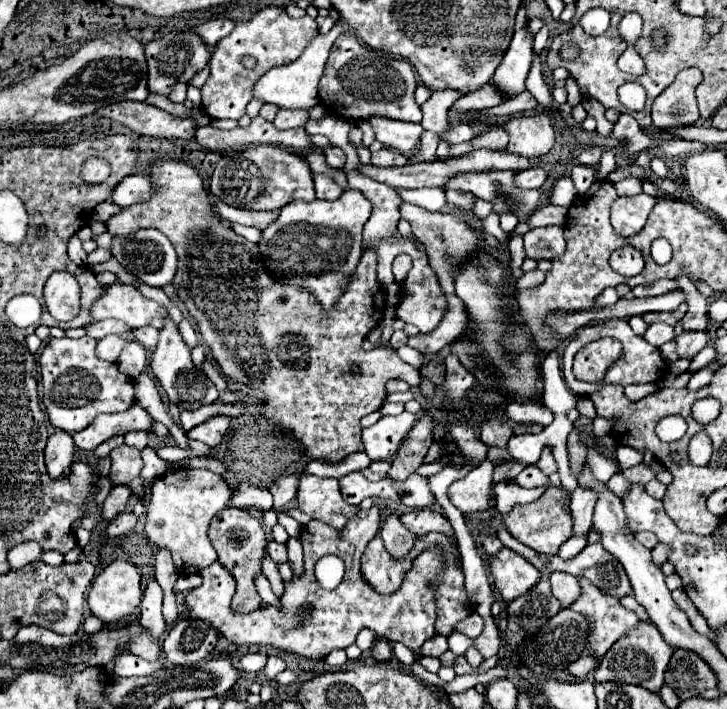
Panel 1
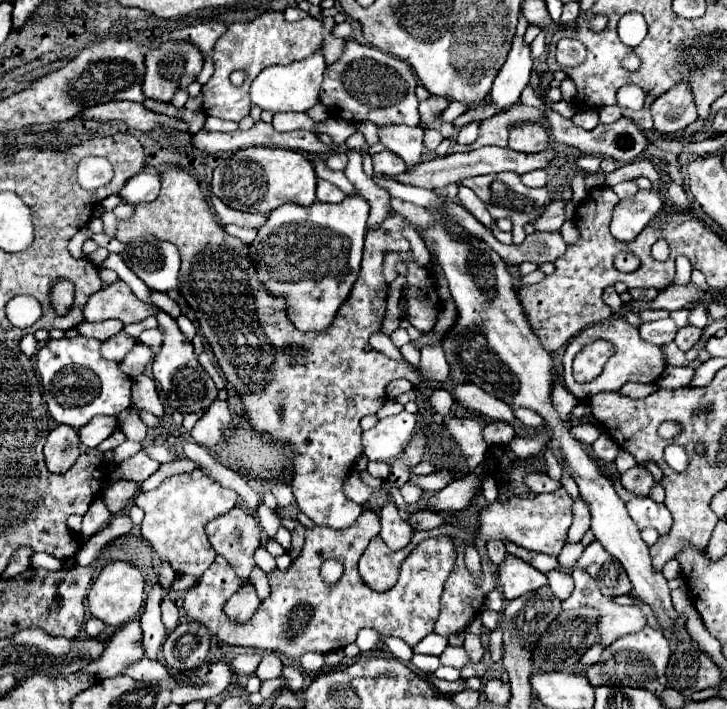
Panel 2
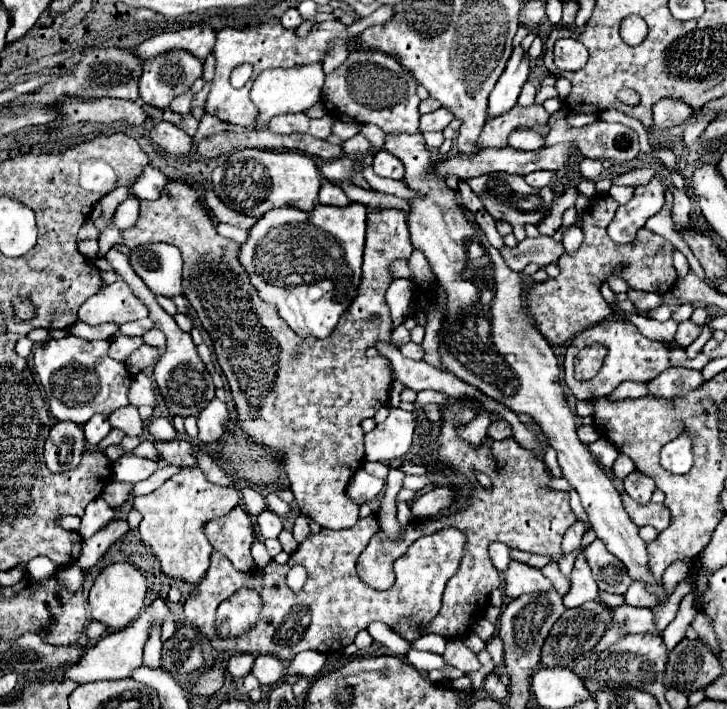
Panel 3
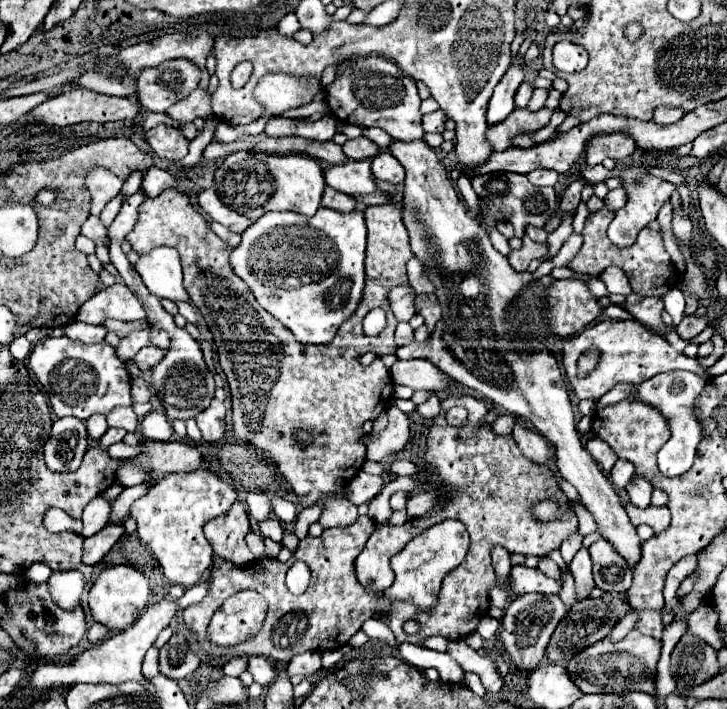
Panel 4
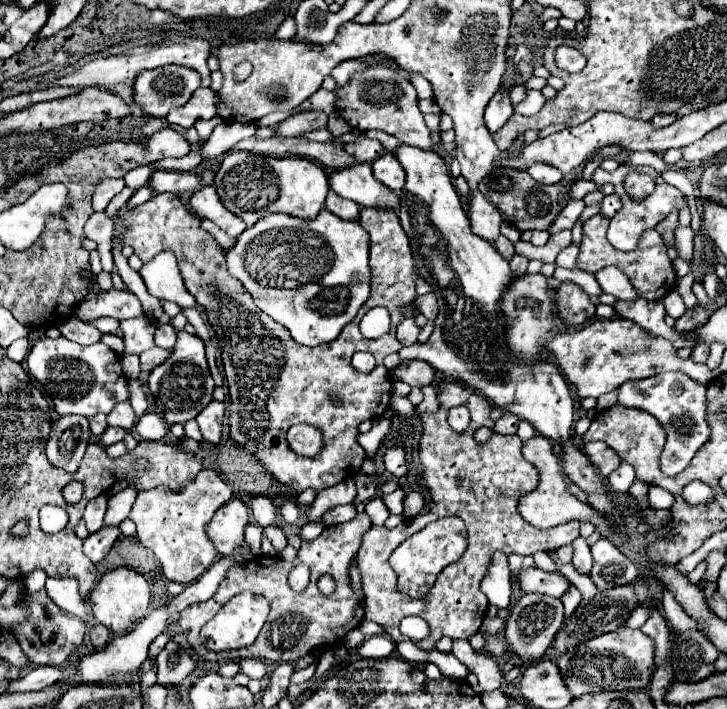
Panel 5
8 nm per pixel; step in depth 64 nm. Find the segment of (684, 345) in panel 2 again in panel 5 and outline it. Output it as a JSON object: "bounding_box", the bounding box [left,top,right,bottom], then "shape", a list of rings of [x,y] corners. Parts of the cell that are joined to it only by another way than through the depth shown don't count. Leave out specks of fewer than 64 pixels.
{"bounding_box":[674,304,708,332],"shape":[[[696,304],[694,308],[688,308],[674,324],[674,328],[678,332],[688,332],[688,328],[696,328],[696,324],[704,324],[704,320],[708,318],[708,308],[702,304]]]}

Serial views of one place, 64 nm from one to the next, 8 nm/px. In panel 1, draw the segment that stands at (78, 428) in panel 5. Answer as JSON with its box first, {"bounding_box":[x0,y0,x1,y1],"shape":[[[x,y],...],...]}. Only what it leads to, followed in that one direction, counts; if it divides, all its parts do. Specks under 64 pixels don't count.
{"bounding_box":[44,430,76,478],"shape":[[[56,430],[48,438],[48,444],[44,450],[46,468],[48,468],[50,478],[64,476],[64,472],[68,472],[74,462],[74,454],[76,454],[76,444],[72,440],[72,434],[64,430]]]}

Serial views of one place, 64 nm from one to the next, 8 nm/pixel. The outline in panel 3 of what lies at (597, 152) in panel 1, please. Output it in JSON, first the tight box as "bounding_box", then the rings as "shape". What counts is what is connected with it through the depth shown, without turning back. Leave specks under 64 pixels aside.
{"bounding_box":[580,158,604,182],"shape":[[[586,158],[586,160],[580,162],[580,172],[582,172],[582,176],[586,180],[596,182],[596,180],[600,180],[604,176],[604,166],[602,166],[600,160],[588,160]]]}

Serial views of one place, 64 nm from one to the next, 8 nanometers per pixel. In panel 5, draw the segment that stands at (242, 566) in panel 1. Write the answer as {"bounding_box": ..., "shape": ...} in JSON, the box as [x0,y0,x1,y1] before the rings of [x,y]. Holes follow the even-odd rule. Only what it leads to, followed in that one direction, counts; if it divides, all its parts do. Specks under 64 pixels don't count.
{"bounding_box":[200,498,268,652],"shape":[[[240,498],[226,502],[208,524],[208,536],[222,556],[234,554],[244,542],[244,526],[248,524],[248,508]],[[243,592],[234,596],[212,620],[204,624],[204,628],[200,630],[200,642],[204,644],[204,648],[212,652],[246,648],[256,640],[262,624],[266,622],[266,616],[268,616],[268,600],[263,596]]]}

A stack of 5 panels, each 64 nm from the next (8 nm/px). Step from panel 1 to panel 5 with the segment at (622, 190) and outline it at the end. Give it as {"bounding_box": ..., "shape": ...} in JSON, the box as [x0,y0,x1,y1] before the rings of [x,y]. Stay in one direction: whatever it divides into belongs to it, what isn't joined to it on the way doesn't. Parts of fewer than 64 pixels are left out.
{"bounding_box":[600,194,622,220],"shape":[[[610,194],[610,196],[606,196],[604,200],[602,200],[602,204],[600,204],[600,216],[604,216],[604,218],[608,218],[608,220],[612,220],[614,218],[614,214],[618,212],[622,208],[622,204],[620,204],[620,200],[618,200],[618,196],[616,194]]]}

